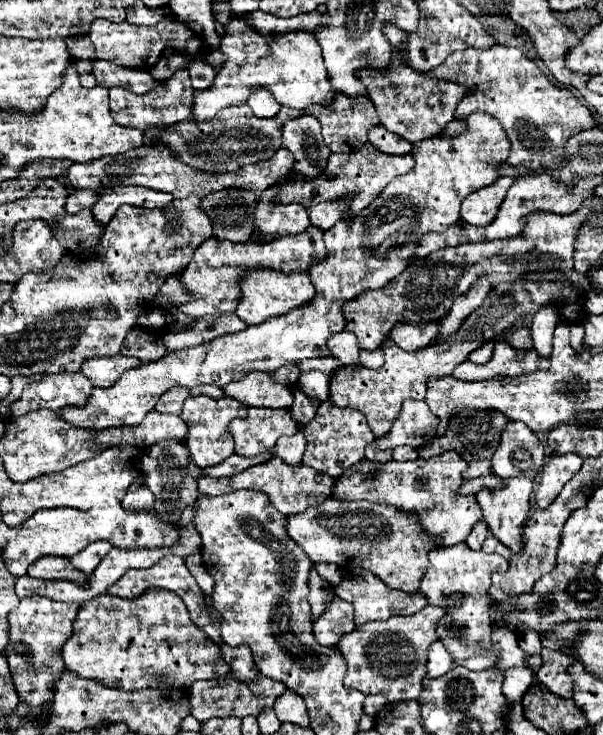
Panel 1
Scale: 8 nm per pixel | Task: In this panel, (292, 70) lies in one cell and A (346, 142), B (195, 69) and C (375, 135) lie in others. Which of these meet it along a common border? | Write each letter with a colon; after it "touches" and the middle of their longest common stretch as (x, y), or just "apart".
A: touches (331, 101)
B: touches (212, 82)
C: apart

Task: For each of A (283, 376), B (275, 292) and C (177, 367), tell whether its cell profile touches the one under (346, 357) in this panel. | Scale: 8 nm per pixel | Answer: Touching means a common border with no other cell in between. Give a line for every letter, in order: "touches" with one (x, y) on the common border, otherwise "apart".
A: apart
B: apart
C: touches (328, 338)

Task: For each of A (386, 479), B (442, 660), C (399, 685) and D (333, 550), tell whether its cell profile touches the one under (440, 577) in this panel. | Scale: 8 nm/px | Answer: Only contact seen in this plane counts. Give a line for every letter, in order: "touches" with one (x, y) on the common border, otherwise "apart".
A: touches (451, 545)
B: touches (446, 649)
C: touches (440, 618)
D: touches (427, 567)

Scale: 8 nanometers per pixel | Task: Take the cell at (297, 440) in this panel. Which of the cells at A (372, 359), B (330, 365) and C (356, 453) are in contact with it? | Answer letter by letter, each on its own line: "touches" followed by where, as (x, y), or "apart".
A: apart
B: apart
C: touches (305, 444)

